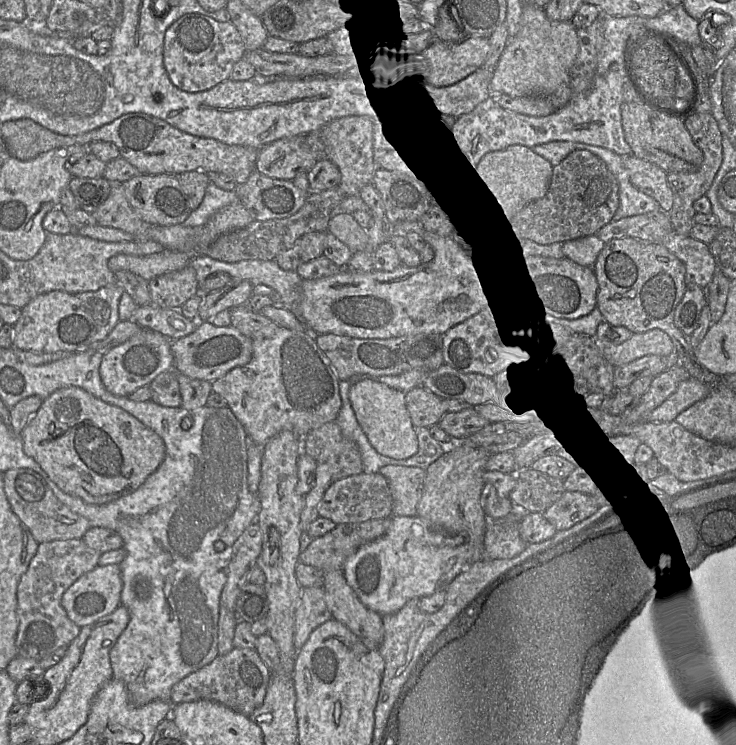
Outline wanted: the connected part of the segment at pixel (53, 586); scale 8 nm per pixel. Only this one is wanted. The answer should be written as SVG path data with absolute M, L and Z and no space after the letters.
M80 539L52 540L39 543L37 553L17 586L18 656L41 660L54 650L68 646L81 631L72 622L61 600L65 591L83 574L98 566L100 553Z

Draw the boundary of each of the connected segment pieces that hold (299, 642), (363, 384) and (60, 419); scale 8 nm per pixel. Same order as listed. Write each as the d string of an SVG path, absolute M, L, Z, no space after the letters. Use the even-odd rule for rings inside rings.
M322 585L303 588L294 615L293 643L297 651L304 646L314 629L332 618Z
M358 377L351 382L348 394L361 428L379 454L393 459L407 459L417 453L418 439L404 392L390 388L371 377Z
M76 386L58 389L44 399L20 435L24 453L40 465L51 481L63 492L94 505L109 503L136 490L165 458L165 444L159 435L122 408Z

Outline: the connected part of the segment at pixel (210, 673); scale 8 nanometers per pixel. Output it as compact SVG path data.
M234 647L229 653L218 655L211 663L176 683L171 690L170 702L211 700L250 717L262 705L269 680L270 670L255 649Z

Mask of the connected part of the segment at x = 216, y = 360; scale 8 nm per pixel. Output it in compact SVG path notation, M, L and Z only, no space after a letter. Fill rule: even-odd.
M209 321L198 322L195 330L180 339L172 340L173 369L192 379L214 381L252 358L252 339L232 325L218 327Z

